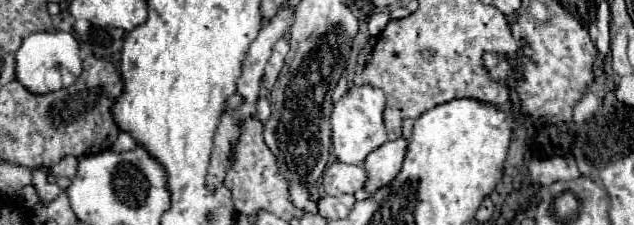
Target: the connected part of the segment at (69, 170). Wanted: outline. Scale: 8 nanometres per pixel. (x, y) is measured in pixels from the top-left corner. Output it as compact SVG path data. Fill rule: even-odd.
M65 156L61 162L57 162L55 166L51 166L51 172L47 174L49 182L55 182L57 176L67 176L67 178L73 180L73 176L77 172L77 164L79 164L77 156Z

